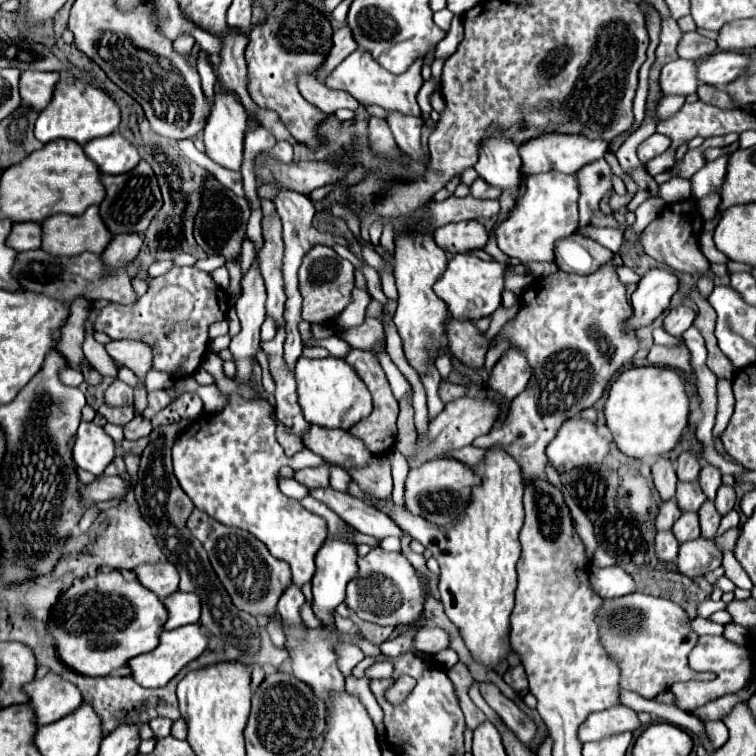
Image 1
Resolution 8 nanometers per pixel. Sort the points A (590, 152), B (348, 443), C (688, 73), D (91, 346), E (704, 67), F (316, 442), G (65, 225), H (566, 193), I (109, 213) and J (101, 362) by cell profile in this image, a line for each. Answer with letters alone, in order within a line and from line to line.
A
B F
C
D J
E
G
H
I

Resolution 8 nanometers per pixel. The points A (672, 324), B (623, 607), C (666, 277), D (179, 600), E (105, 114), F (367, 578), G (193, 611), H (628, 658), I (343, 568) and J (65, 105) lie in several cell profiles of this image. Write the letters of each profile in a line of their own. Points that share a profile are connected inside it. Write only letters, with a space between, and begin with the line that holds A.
A
B H
C
D G
E J
F
I

